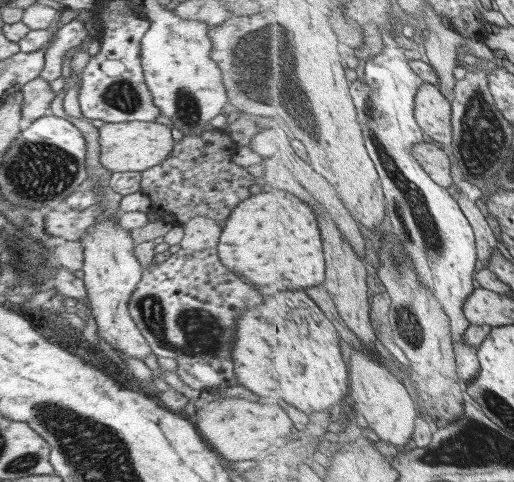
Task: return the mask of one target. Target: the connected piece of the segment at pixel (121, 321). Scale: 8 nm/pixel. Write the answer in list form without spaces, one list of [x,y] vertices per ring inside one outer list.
[[[88,174],[81,189],[92,191],[97,196],[96,206],[99,208],[97,221],[87,229],[80,239],[84,253],[82,267],[84,278],[82,280],[86,286],[90,315],[96,320],[97,336],[100,336],[104,342],[108,342],[112,349],[116,349],[130,358],[144,360],[146,356],[152,354],[152,350],[128,312],[130,297],[136,290],[136,285],[140,283],[143,273],[143,268],[134,254],[136,246],[133,245],[130,230],[125,230],[120,225],[114,225],[110,219],[104,217],[103,212],[107,206],[101,202],[103,186],[101,186],[99,178],[93,178]]]

